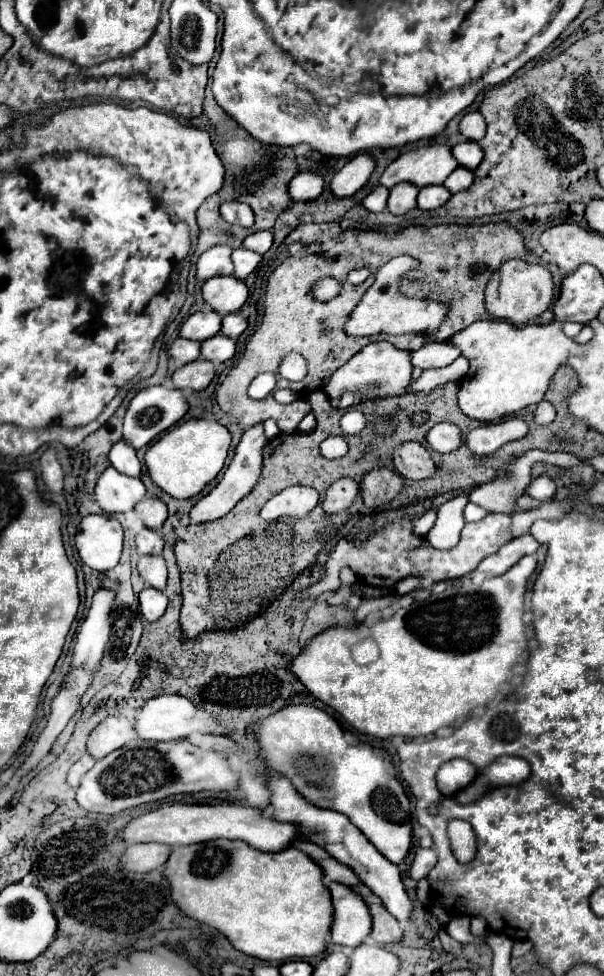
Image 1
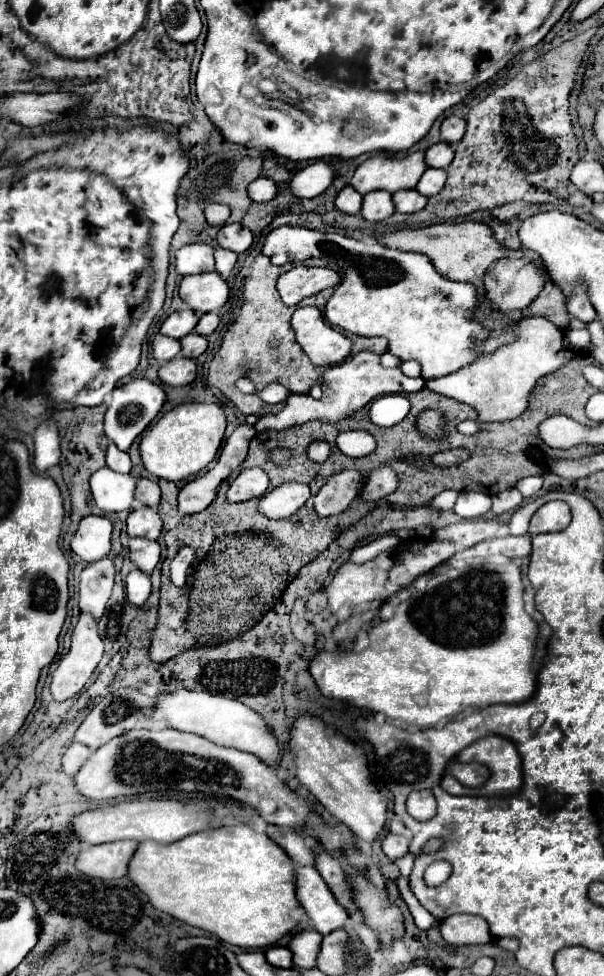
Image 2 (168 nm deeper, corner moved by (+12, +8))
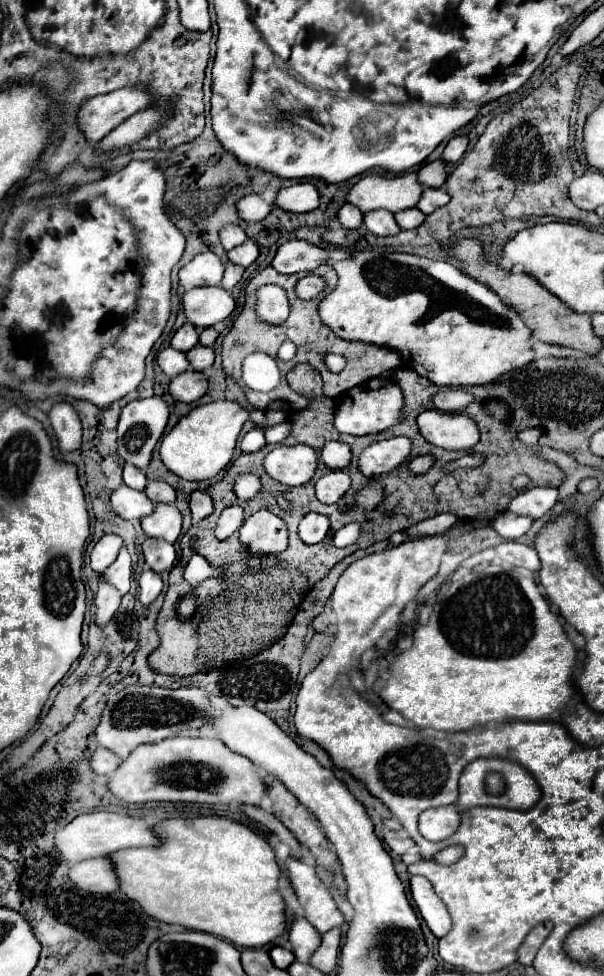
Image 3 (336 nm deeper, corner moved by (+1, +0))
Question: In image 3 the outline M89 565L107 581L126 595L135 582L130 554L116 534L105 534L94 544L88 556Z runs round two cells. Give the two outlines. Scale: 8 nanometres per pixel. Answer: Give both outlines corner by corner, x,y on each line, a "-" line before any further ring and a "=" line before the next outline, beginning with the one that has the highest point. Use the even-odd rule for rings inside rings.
105,534
94,544
89,553
89,565
99,575
103,576
104,571
118,557
120,547
122,547
122,538
116,534
=
122,545
118,557
104,571
103,576
121,592
121,595
126,595
131,589
131,584
135,582
132,568
130,554
126,545

